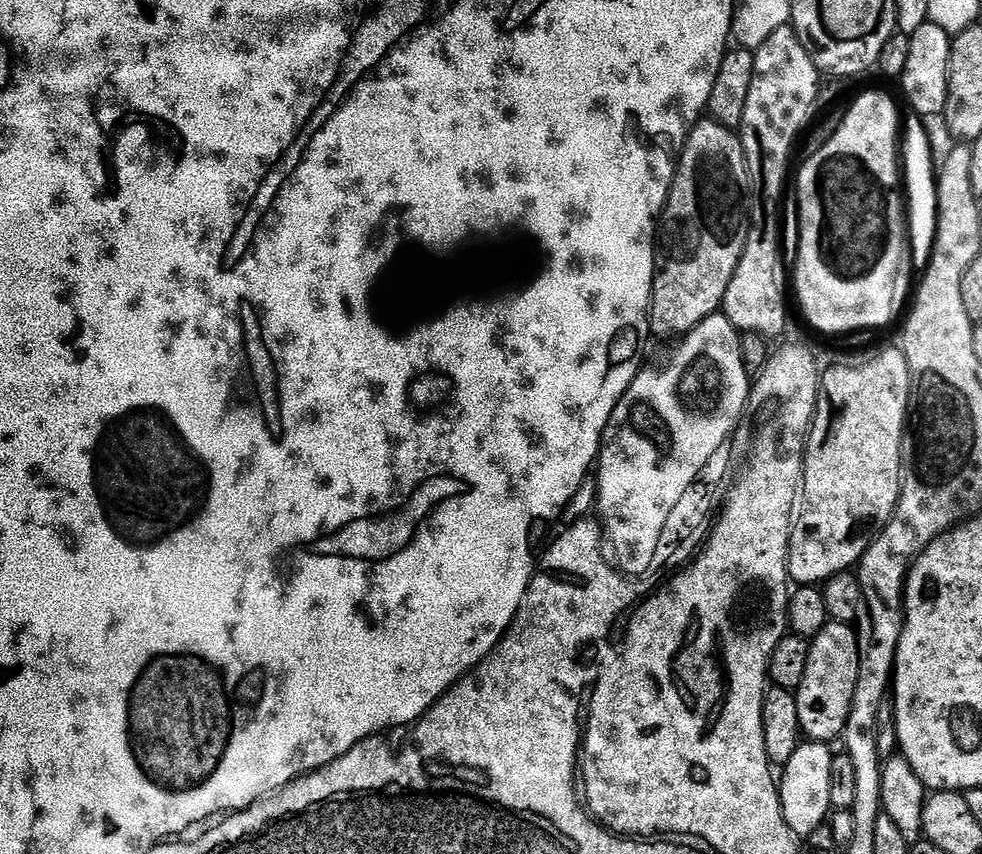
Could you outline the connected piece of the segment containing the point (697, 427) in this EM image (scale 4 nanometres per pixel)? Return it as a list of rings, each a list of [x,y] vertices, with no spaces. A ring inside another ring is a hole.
[[[723,314],[706,318],[679,341],[680,349],[660,373],[648,366],[636,375],[606,426],[598,457],[598,516],[602,525],[612,533],[614,546],[620,549],[621,560],[627,568],[640,568],[640,564],[644,564],[640,552],[644,552],[644,556],[652,552],[652,544],[656,544],[656,528],[664,524],[668,508],[680,500],[680,492],[684,492],[688,480],[700,472],[700,464],[721,455],[723,448],[720,447],[731,438],[744,412],[746,416],[749,411],[750,377],[742,362],[740,338],[741,333]],[[644,424],[652,440],[644,440]]]

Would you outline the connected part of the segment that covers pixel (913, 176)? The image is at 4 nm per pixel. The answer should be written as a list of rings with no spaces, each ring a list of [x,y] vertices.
[[[912,118],[912,121],[907,121],[906,127],[903,129],[902,132],[902,180],[903,183],[906,185],[906,228],[907,231],[910,233],[910,256],[916,259],[916,264],[918,266],[917,269],[923,270],[928,266],[928,260],[932,257],[932,247],[934,246],[934,242],[936,241],[936,207],[938,206],[938,198],[936,197],[936,177],[938,175],[937,169],[934,167],[932,168],[932,144],[928,141],[928,132],[926,129],[923,128],[920,124],[921,121],[916,118]]]

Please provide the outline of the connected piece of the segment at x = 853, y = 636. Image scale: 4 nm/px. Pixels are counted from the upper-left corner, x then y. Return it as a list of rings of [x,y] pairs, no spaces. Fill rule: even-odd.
[[[829,622],[819,634],[811,637],[806,674],[802,674],[802,682],[795,689],[800,730],[809,741],[833,742],[843,737],[846,718],[854,702],[859,661],[860,638],[853,625]]]

